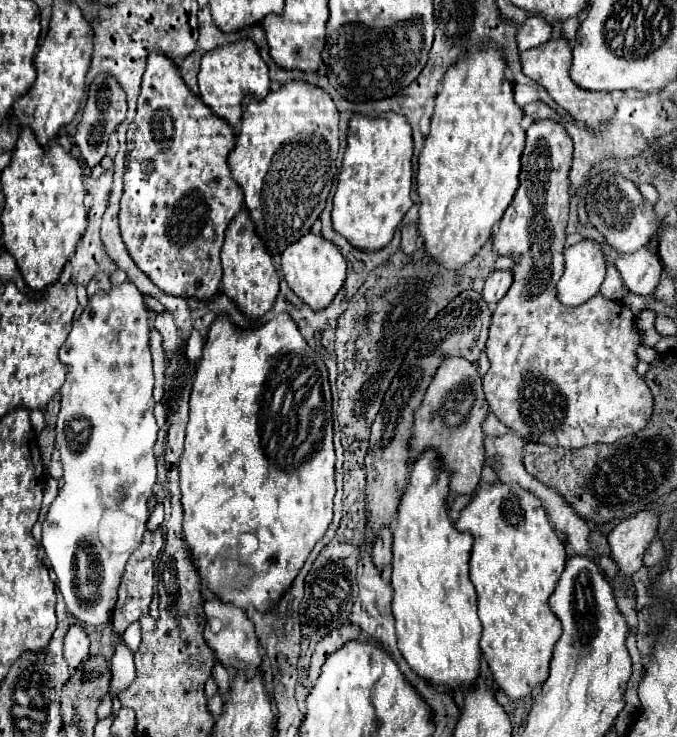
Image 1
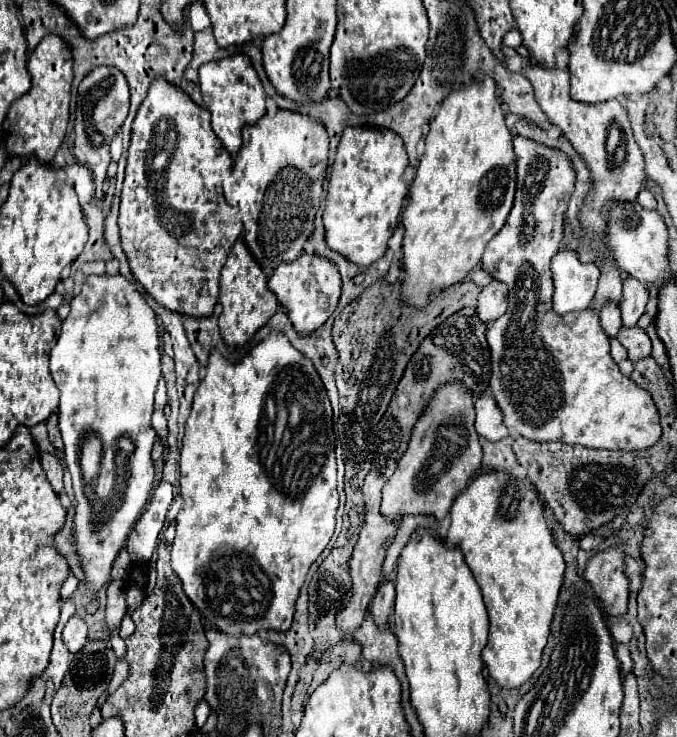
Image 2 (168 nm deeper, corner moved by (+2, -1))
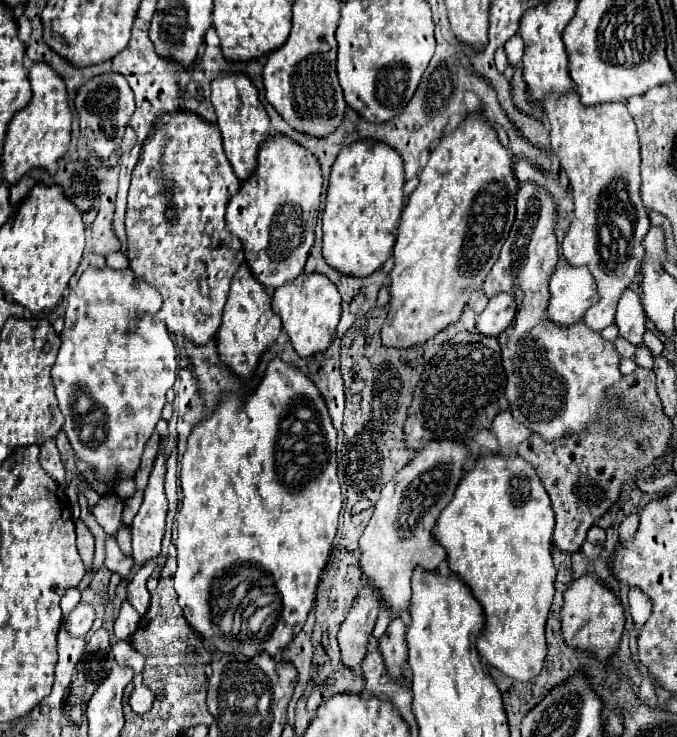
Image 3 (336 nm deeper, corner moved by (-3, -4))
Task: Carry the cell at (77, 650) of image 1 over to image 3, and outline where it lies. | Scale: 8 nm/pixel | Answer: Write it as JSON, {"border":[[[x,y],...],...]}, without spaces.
{"border":[[[79,602],[79,604],[71,610],[71,614],[67,616],[65,628],[67,628],[73,636],[83,636],[83,638],[85,638],[85,636],[89,634],[89,630],[91,630],[93,620],[95,620],[95,610],[93,610],[93,606],[87,604],[87,602]]]}

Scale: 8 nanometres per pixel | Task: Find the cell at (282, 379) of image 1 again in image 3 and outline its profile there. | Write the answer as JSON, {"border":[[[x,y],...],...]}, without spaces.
{"border":[[[275,358],[261,380],[261,392],[249,394],[245,400],[239,400],[237,396],[227,394],[217,410],[211,414],[211,418],[199,422],[195,430],[189,436],[187,452],[181,460],[181,488],[183,488],[183,500],[175,514],[177,522],[177,572],[175,572],[175,590],[179,596],[179,606],[183,608],[185,620],[191,624],[193,630],[205,640],[213,644],[213,648],[221,654],[245,654],[255,656],[261,652],[267,652],[275,656],[281,652],[303,628],[307,614],[315,600],[315,590],[319,576],[329,560],[333,538],[339,528],[339,514],[343,506],[343,496],[337,480],[337,458],[335,458],[335,446],[337,446],[337,432],[331,424],[327,406],[315,388],[311,380],[307,380],[305,374],[295,370],[293,366],[281,362]]]}

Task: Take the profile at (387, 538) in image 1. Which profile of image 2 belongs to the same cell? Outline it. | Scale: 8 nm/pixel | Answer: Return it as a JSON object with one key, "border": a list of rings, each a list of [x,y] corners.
{"border":[[[384,579],[372,599],[372,615],[376,619],[378,627],[384,627],[390,621],[392,615],[392,607],[394,607],[394,581],[392,579]]]}

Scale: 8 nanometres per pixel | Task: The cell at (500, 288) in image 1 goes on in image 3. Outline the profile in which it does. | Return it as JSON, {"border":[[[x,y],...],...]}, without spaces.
{"border":[[[497,294],[477,320],[477,330],[485,336],[497,338],[515,318],[515,300],[509,294]]]}

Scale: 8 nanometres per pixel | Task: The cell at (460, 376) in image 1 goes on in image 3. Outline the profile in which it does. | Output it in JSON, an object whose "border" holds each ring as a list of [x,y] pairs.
{"border":[[[433,440],[425,444],[415,458],[405,464],[381,490],[375,512],[359,538],[359,570],[361,578],[375,588],[381,602],[389,608],[391,616],[401,616],[409,610],[411,576],[417,566],[437,572],[445,560],[445,548],[433,542],[431,530],[441,510],[451,502],[453,490],[463,476],[463,462],[469,450],[459,442]]]}

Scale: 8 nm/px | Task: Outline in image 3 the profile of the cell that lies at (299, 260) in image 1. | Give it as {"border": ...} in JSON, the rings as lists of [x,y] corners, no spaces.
{"border":[[[315,272],[299,274],[297,280],[275,290],[271,306],[275,314],[279,314],[283,322],[283,330],[287,332],[295,352],[301,358],[309,358],[331,346],[335,328],[341,318],[341,296],[329,278],[325,278],[323,274],[315,274]]]}

